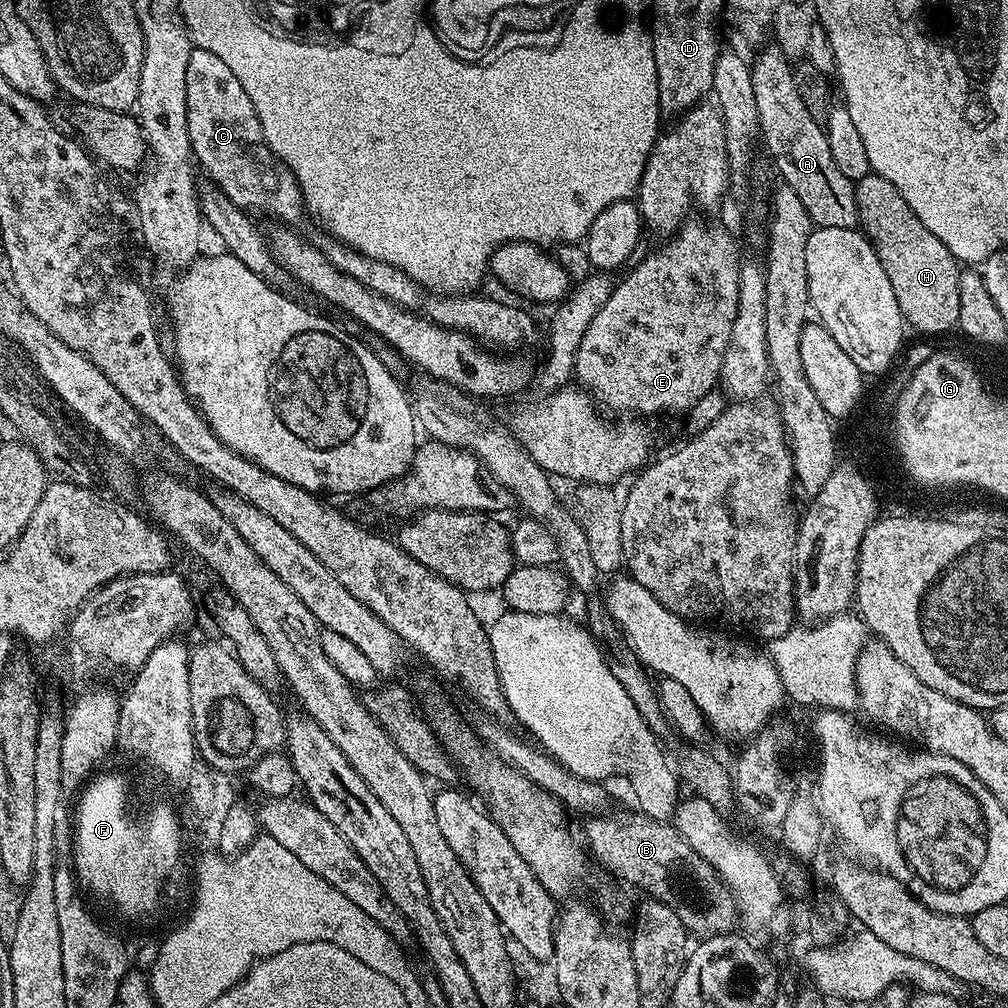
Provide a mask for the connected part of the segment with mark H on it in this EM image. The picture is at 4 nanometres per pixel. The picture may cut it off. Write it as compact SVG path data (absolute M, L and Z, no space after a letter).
M869 174L855 181L856 205L860 215L859 227L872 244L882 262L882 270L890 272L890 286L898 298L898 310L904 315L909 329L917 328L928 336L940 336L958 325L958 282L961 265L922 226L922 218L906 206L906 198L886 182L886 178Z

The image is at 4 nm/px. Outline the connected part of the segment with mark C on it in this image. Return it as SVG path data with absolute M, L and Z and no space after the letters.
M193 47L190 62L186 62L186 110L195 163L204 167L203 175L213 180L234 206L245 214L269 216L276 220L272 222L279 222L284 226L296 226L300 219L305 219L304 195L294 174L270 150L264 137L262 122L258 118L258 110L254 110L254 102L250 102L250 94L242 90L242 82L234 78L234 70L220 52Z

